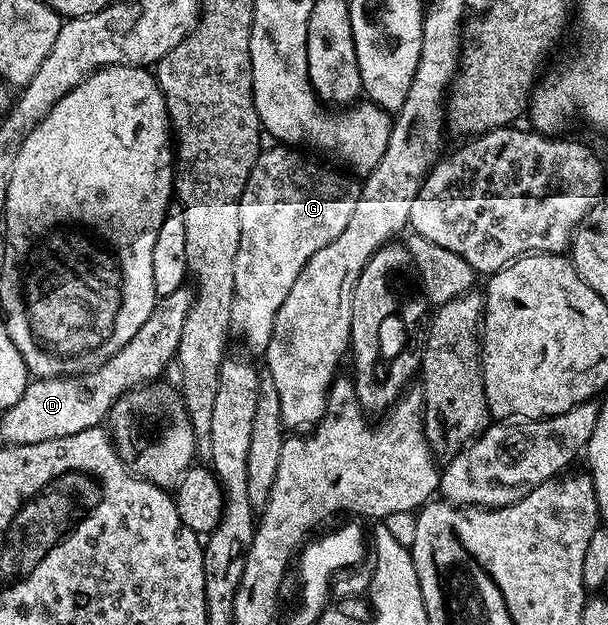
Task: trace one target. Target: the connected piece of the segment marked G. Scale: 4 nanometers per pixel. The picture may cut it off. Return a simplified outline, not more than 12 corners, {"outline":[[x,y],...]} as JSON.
{"outline":[[289,146],[239,202],[231,328],[264,354],[358,189]]}

